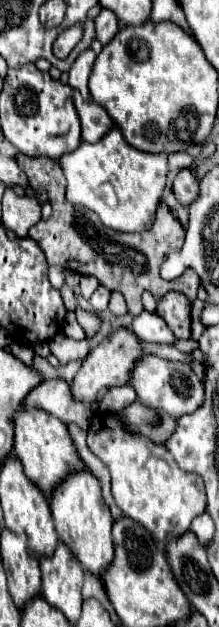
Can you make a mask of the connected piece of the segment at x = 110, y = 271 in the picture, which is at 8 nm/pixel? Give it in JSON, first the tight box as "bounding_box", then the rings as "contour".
{"bounding_box":[16,154,200,316],"contour":[[[18,154],[16,158],[22,170],[26,170],[26,176],[30,178],[30,186],[34,186],[36,190],[44,190],[48,194],[48,202],[52,204],[52,216],[48,220],[40,220],[28,232],[28,236],[36,240],[44,250],[50,266],[60,266],[62,270],[68,270],[80,276],[96,276],[100,284],[104,284],[108,290],[112,292],[116,290],[124,294],[128,302],[128,312],[132,316],[138,316],[142,312],[144,290],[150,290],[154,298],[162,298],[164,294],[176,290],[176,292],[182,292],[190,302],[196,300],[196,288],[200,284],[200,278],[192,268],[188,268],[176,280],[164,280],[160,276],[160,266],[164,258],[170,252],[180,252],[186,236],[186,230],[182,228],[180,220],[170,212],[170,208],[164,202],[158,204],[156,220],[150,230],[140,234],[120,234],[102,226],[102,222],[96,216],[86,218],[82,222],[80,220],[82,216],[66,204],[64,176],[60,174],[60,164],[56,160],[30,158],[24,154]]]}

